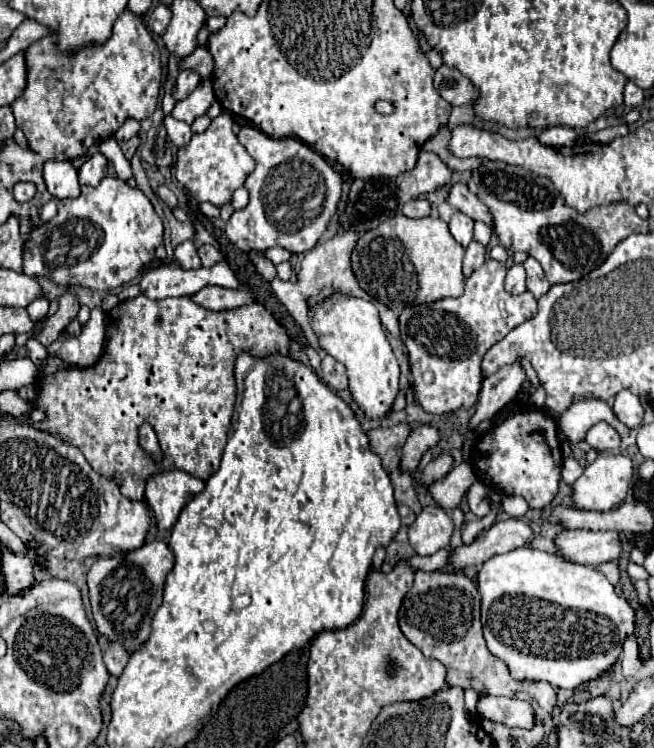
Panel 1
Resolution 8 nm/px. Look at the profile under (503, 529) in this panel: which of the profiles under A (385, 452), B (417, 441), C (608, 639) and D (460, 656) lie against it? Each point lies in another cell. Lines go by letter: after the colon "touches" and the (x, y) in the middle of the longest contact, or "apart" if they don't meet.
A: apart
B: apart
C: touches (501, 554)
D: touches (452, 572)

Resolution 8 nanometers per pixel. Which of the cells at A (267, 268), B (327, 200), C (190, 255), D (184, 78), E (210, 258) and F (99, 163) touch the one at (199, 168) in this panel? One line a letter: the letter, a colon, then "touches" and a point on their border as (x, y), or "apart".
A: apart
B: touches (250, 156)
C: apart
D: apart
E: apart
F: apart

